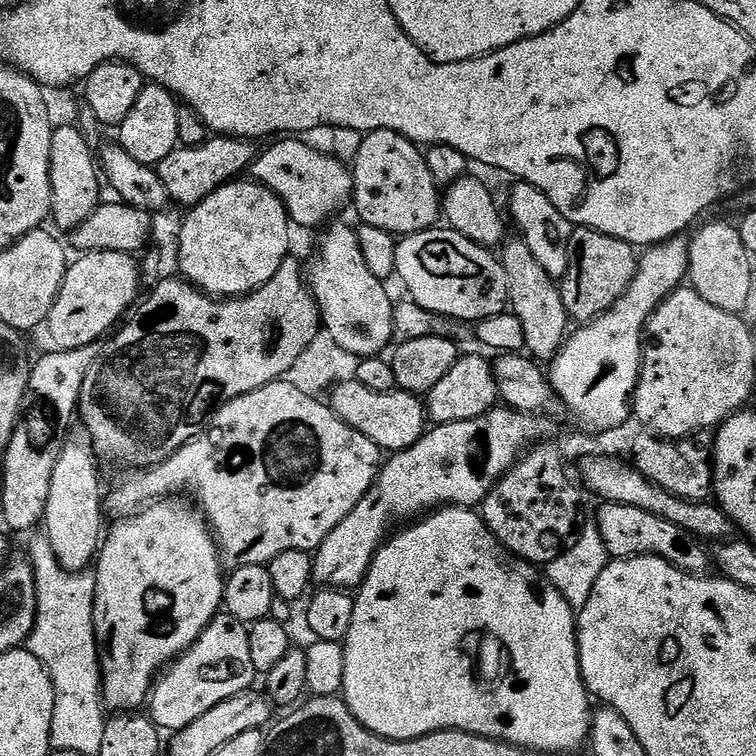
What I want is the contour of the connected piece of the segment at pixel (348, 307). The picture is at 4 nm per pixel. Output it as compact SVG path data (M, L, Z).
M329 223L319 233L320 245L312 256L312 265L306 268L306 279L316 297L316 305L320 307L320 322L349 357L380 356L383 348L393 343L394 305L386 298L383 281L370 270L366 258L362 258L356 243L356 228L336 223Z

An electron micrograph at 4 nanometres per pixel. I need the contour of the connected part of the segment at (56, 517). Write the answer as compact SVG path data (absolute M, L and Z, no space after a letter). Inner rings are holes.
M83 428L73 429L61 450L50 480L50 492L43 516L42 528L59 565L71 572L85 571L99 553L104 525L104 490L100 488L98 460L92 439Z

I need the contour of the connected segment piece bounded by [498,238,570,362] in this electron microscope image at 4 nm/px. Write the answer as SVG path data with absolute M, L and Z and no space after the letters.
M523 238L515 239L505 239L498 252L500 265L506 274L510 311L518 318L518 322L522 322L525 349L537 361L550 362L569 335L570 317L566 306L562 306L557 281L553 280L550 274L546 274L546 270L542 270L538 258L530 254L530 246L526 246Z

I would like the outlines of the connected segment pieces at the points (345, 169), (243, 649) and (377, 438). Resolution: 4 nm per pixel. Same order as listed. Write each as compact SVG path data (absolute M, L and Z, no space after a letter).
M280 138L269 143L272 145L265 152L263 149L252 161L250 176L284 203L288 219L297 229L319 229L335 217L332 215L344 203L352 200L352 173L347 163L343 164L300 140L303 139Z
M218 614L202 630L198 642L168 665L166 671L153 683L150 693L150 718L157 728L168 734L181 732L202 714L214 710L218 702L249 691L258 680L254 662L250 659L248 628L227 614Z
M344 378L331 389L330 406L346 426L366 434L385 453L401 452L414 446L425 434L429 423L426 404L421 397L409 392L379 392L362 386L355 378Z

